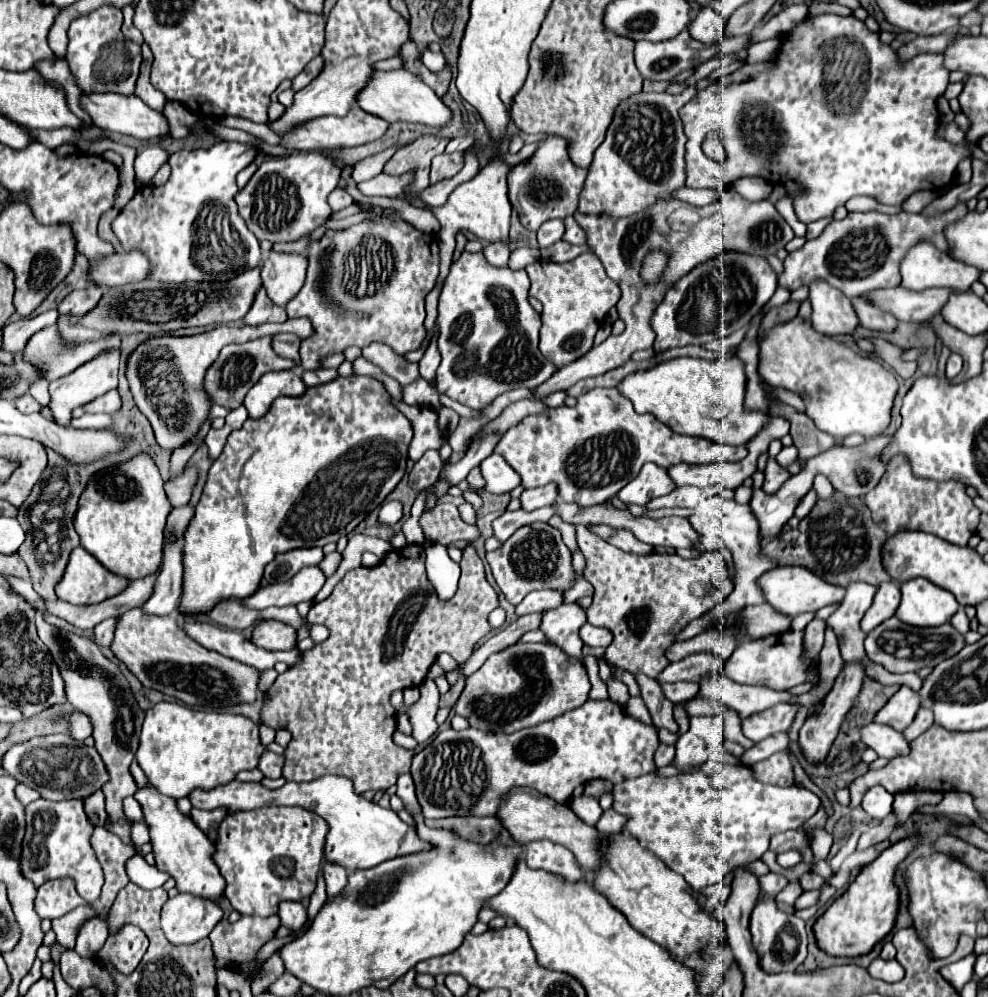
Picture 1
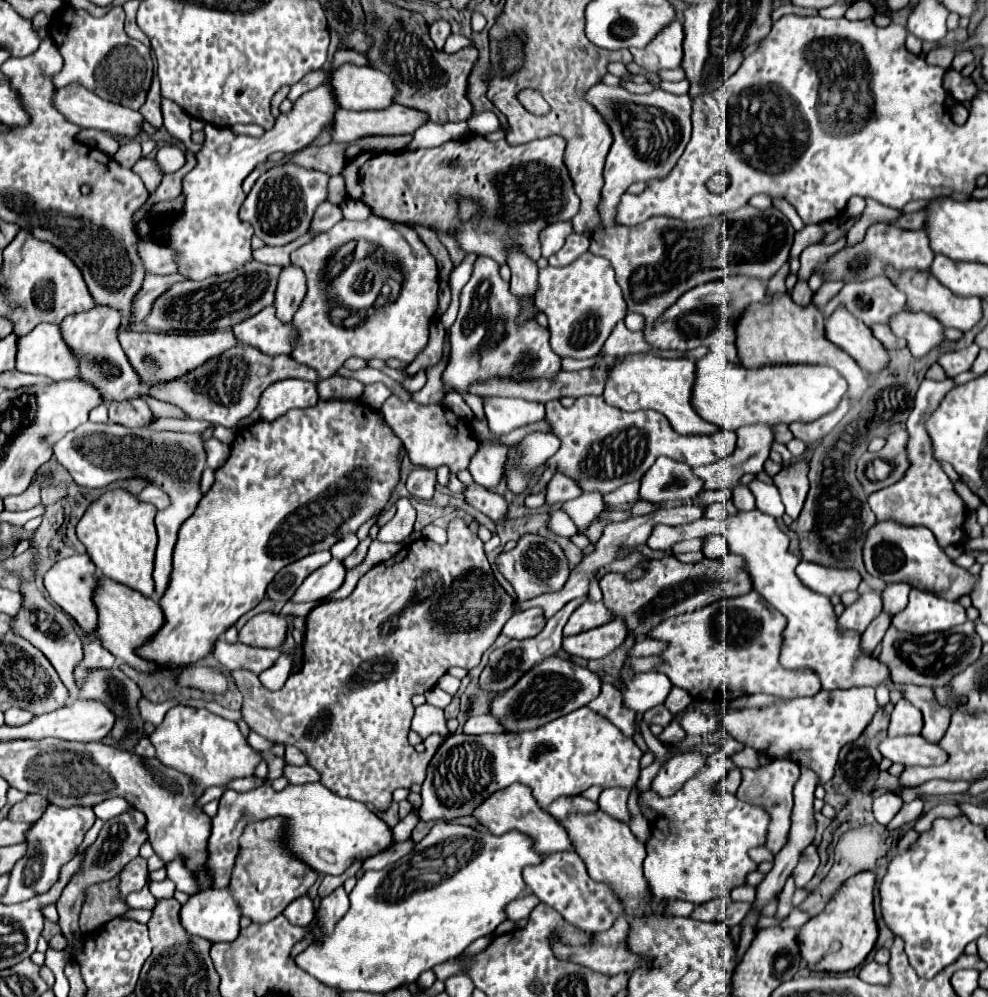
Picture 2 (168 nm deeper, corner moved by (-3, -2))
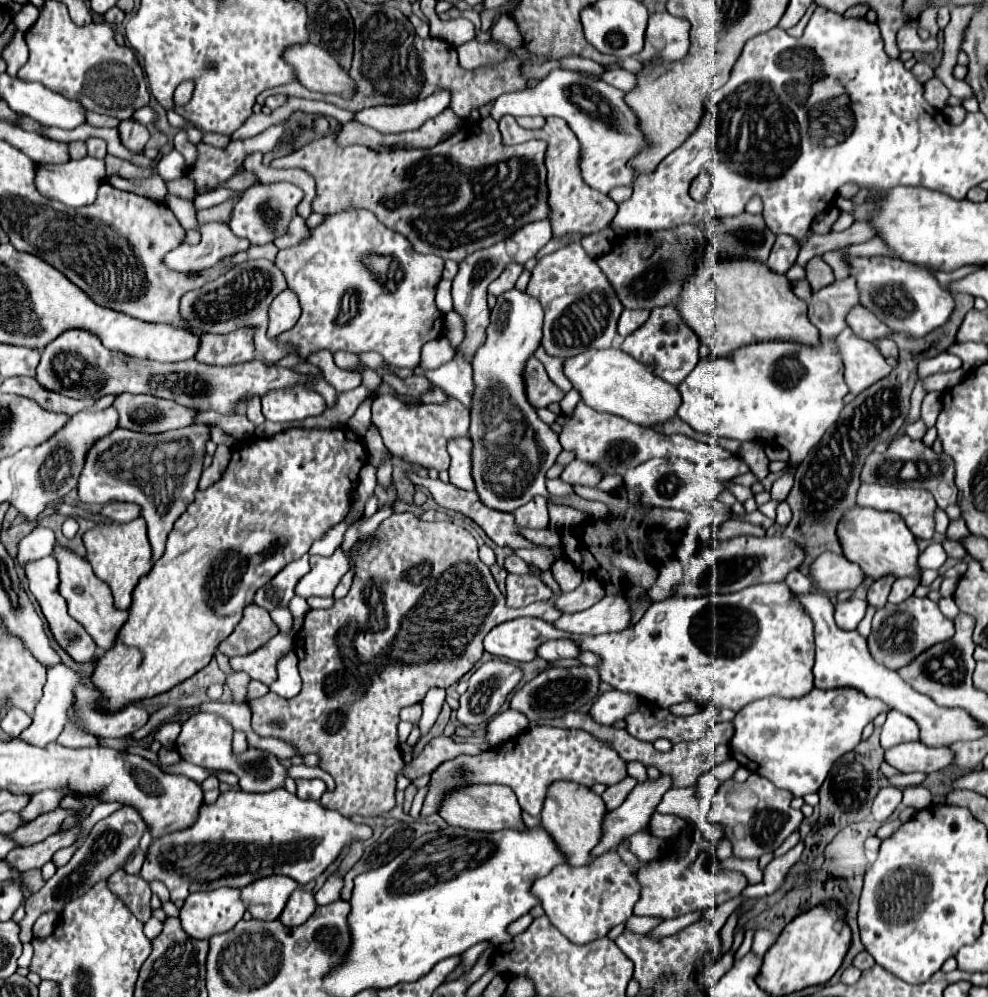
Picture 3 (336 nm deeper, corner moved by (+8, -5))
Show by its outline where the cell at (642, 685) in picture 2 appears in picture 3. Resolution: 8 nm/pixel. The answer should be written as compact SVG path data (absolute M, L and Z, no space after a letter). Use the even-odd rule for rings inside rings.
M605 692L601 694L593 706L589 708L589 716L597 722L597 724L615 724L617 720L625 718L625 712L629 712L629 708L633 708L633 700L637 700L637 696L629 696L627 692Z

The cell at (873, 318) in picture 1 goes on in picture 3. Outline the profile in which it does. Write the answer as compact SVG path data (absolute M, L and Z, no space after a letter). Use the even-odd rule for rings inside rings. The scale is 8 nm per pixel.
M883 338L883 340L879 340L879 352L885 356L885 358L889 358L889 356L893 356L895 360L897 360L897 344L895 344L895 340L893 338Z

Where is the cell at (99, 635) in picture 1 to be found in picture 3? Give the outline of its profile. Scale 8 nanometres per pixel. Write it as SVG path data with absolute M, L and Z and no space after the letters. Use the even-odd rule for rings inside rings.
M63 664L47 668L47 684L43 698L33 712L33 724L21 732L21 740L31 746L47 746L55 742L67 722L67 710L73 702L73 688L79 684L79 674Z

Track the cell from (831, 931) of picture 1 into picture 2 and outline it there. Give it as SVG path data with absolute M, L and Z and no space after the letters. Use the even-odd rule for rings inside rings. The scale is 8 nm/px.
M862 871L850 877L838 891L836 899L828 903L822 913L812 917L800 929L802 957L808 961L810 969L842 973L858 967L868 957L878 939L878 925L874 913L874 887L876 887L874 871Z

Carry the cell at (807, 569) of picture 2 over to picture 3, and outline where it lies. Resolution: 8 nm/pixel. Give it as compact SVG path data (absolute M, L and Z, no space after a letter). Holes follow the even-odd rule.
M825 552L813 564L811 572L815 584L825 592L841 592L841 590L855 590L867 576L857 568L857 564L845 560L845 556Z

